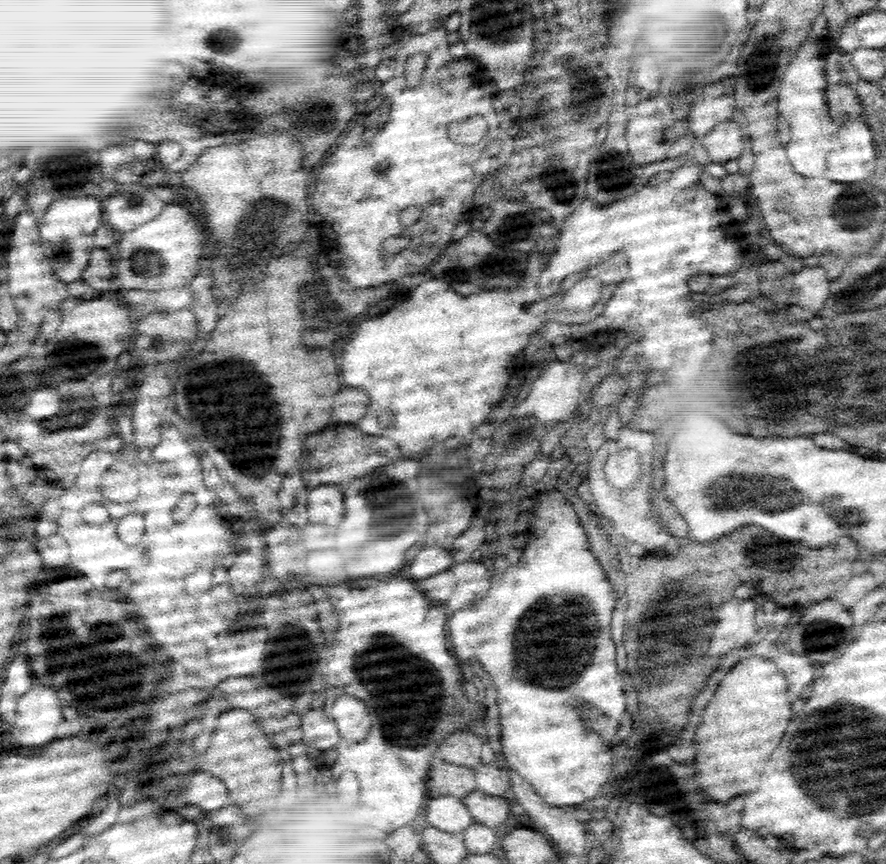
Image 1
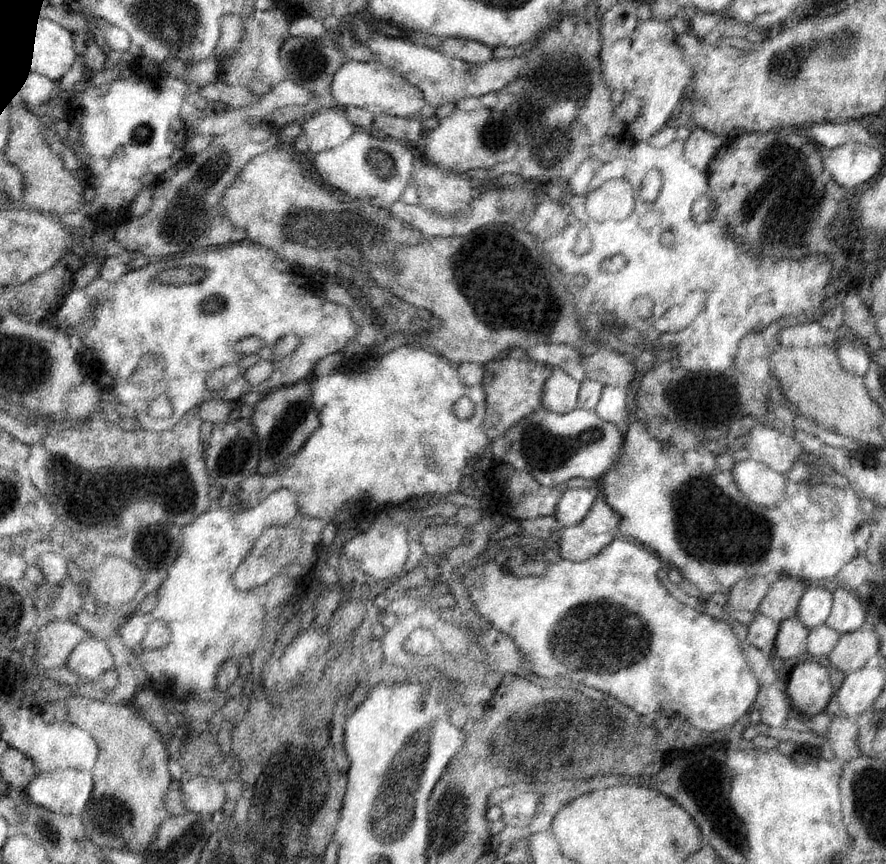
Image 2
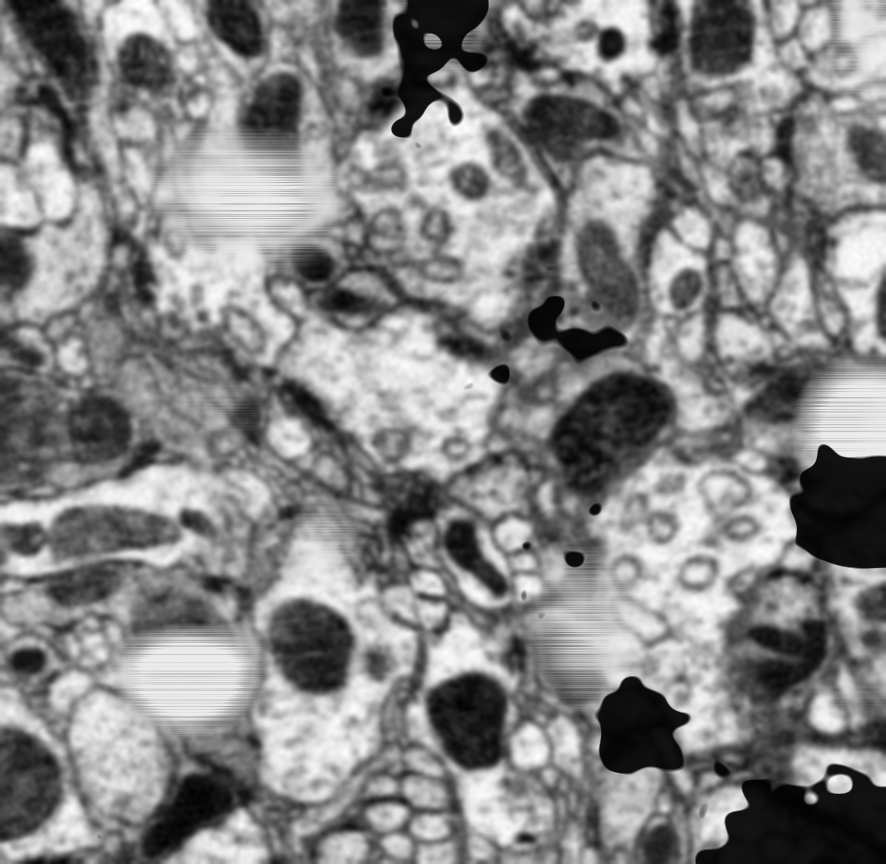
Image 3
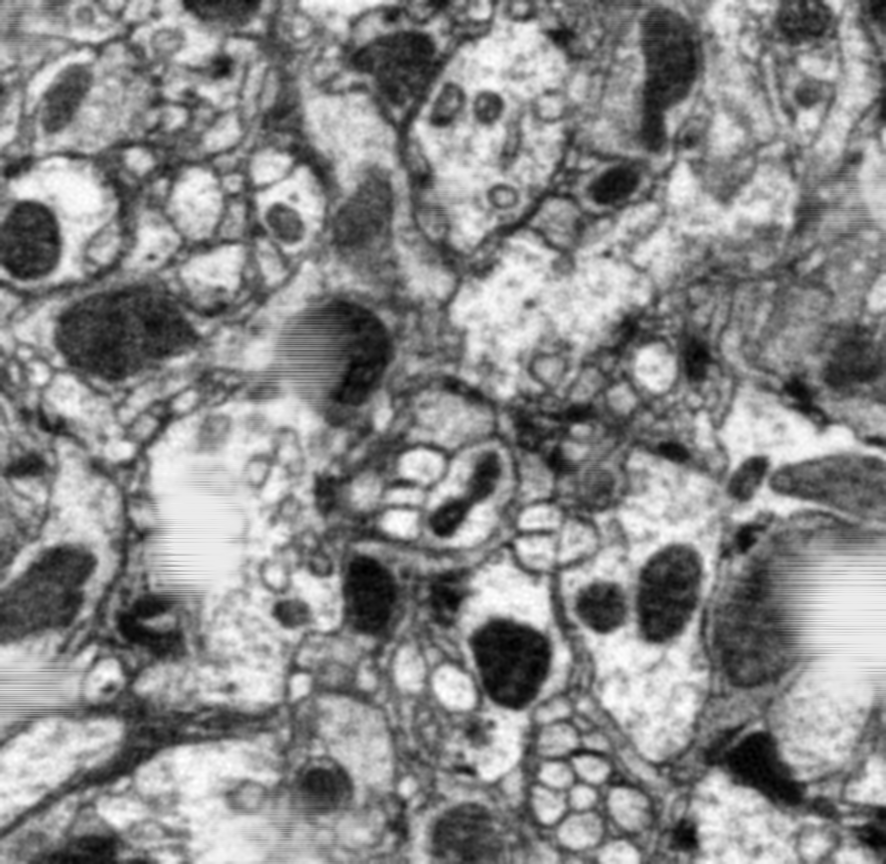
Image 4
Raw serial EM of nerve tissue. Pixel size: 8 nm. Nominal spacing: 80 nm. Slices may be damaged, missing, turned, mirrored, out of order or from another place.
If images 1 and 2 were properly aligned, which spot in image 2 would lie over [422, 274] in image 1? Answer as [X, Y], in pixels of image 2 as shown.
[314, 378]

